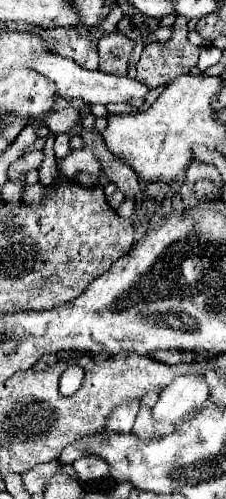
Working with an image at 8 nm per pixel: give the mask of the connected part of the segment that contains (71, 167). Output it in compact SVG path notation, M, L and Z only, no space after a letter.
M73 149L61 163L59 163L59 171L61 175L73 179L75 173L85 171L85 173L97 173L101 169L97 157L93 157L93 153L89 153L87 149Z

